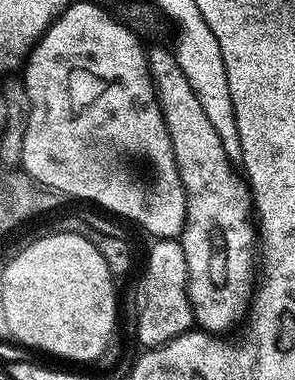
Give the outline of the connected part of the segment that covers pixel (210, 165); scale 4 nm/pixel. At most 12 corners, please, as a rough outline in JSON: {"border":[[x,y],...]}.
{"border":[[174,49],[147,50],[187,197],[187,295],[223,336],[257,290],[244,175]]}

